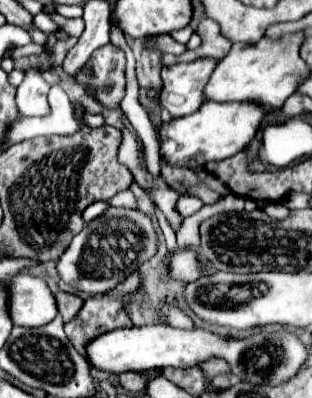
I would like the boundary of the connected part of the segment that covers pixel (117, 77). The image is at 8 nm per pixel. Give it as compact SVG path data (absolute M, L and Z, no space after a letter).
M108 43L96 49L90 61L84 65L84 69L78 71L78 83L92 85L94 89L90 95L104 109L120 109L120 101L124 97L126 87L124 65L126 65L124 51Z

